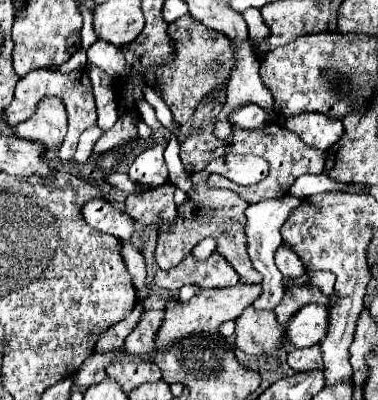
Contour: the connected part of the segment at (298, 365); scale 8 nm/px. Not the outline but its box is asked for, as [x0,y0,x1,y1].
[287,344,323,372]

